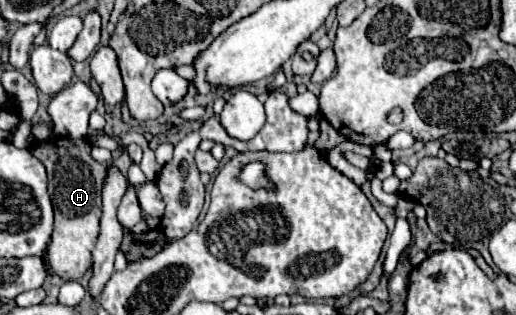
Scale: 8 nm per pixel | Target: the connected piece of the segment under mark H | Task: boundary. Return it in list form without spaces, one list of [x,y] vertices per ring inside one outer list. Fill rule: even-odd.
[[[54,139],[36,143],[30,147],[30,153],[40,159],[48,171],[48,193],[54,205],[54,233],[48,245],[48,259],[52,265],[52,273],[66,281],[80,281],[82,275],[92,267],[92,249],[98,237],[98,221],[100,221],[100,191],[104,165],[92,159],[90,141],[78,139]]]

